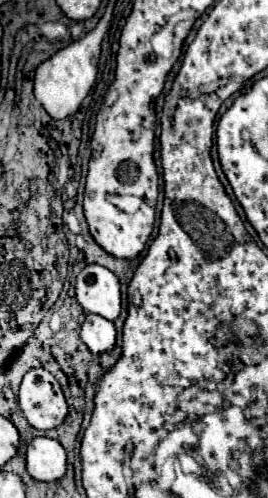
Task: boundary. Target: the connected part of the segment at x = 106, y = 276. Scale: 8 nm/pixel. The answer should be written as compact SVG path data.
M89 264L77 274L77 302L87 314L115 322L121 314L121 290L117 276L99 264Z

